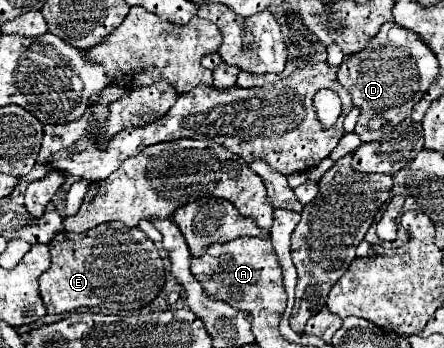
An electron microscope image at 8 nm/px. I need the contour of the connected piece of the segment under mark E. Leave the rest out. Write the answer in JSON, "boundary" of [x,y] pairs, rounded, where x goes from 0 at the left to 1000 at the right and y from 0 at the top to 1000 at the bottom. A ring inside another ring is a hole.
{"boundary":[[[245,635],[182,675],[137,664],[110,693],[115,767],[88,796],[88,842],[106,899],[227,882],[245,894],[304,894],[340,871],[372,813],[372,767],[349,698],[309,652]]]}

